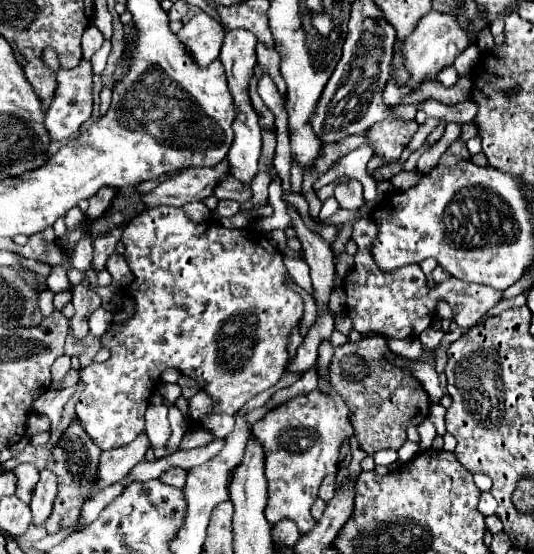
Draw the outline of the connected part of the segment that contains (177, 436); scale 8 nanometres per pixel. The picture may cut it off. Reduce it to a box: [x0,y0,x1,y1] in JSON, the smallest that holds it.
[167,405,189,451]

